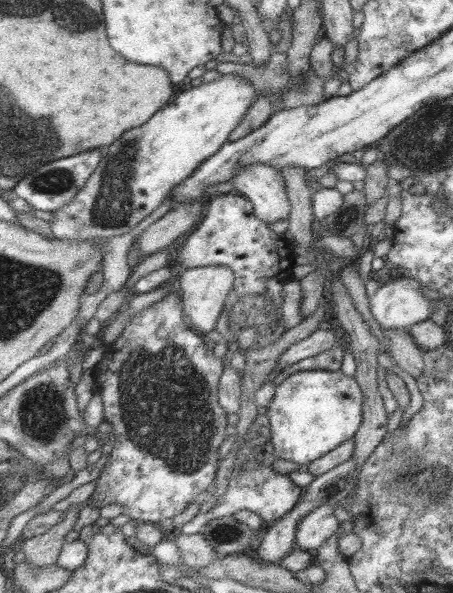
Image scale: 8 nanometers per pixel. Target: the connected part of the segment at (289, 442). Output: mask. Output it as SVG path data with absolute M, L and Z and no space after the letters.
M296 370L293 374L285 374L283 380L276 385L273 398L266 406L265 415L269 420L273 459L306 466L319 456L337 448L344 440L353 438L362 419L363 399L353 376L347 377L340 370Z

